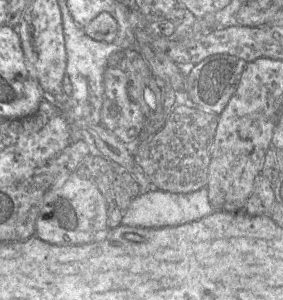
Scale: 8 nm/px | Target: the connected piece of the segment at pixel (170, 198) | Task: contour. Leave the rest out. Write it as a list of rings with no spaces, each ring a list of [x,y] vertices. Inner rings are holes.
[[[207,186],[186,194],[166,192],[153,187],[133,198],[129,208],[124,211],[121,224],[144,228],[172,227],[198,221],[213,211],[214,208],[208,198]]]

